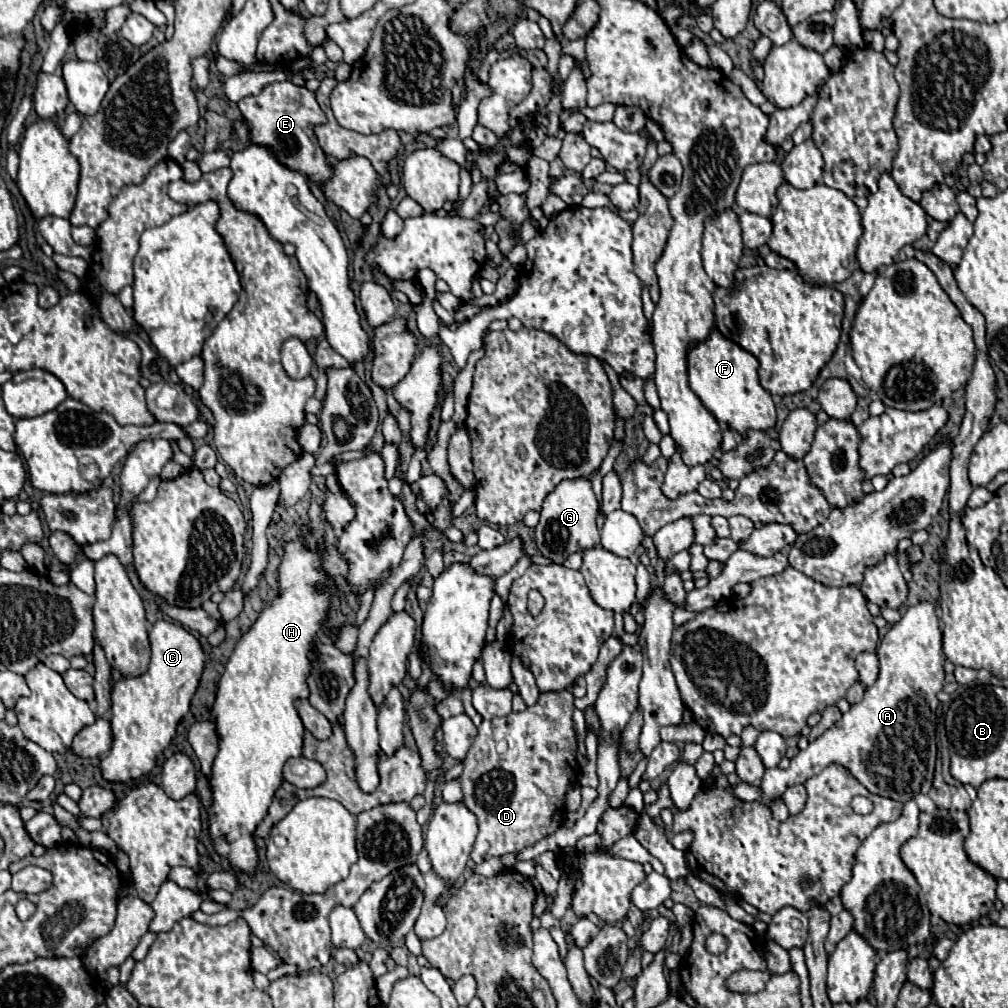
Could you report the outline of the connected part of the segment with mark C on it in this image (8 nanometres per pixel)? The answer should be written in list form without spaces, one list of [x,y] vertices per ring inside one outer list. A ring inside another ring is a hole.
[[[158,620],[150,630],[150,644],[152,644],[152,658],[150,666],[140,676],[122,676],[112,686],[112,732],[114,732],[114,744],[106,758],[102,758],[102,776],[110,782],[128,782],[132,778],[148,774],[154,764],[156,756],[172,742],[176,736],[178,722],[188,714],[190,700],[198,688],[198,680],[204,670],[204,650],[196,636],[192,636],[184,626],[178,622]]]

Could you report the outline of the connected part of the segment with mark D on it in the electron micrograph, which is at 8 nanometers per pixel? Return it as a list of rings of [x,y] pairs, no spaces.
[[[568,690],[542,692],[538,702],[524,712],[512,712],[502,718],[482,720],[478,736],[462,760],[464,770],[460,776],[462,804],[478,818],[478,836],[472,850],[474,864],[482,864],[492,856],[504,856],[518,852],[526,846],[534,846],[542,838],[558,830],[566,820],[566,788],[574,780],[574,756],[576,736],[572,728],[574,696]]]

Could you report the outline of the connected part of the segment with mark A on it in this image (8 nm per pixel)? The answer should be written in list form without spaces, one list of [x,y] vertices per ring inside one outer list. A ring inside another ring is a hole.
[[[918,602],[916,606],[912,606],[912,608],[906,610],[906,614],[902,616],[902,620],[900,620],[894,628],[888,630],[888,634],[880,640],[878,650],[876,650],[876,654],[878,654],[878,658],[880,658],[880,676],[878,676],[876,684],[870,686],[870,688],[866,688],[864,700],[862,700],[860,704],[852,704],[850,710],[842,716],[840,722],[836,722],[832,728],[828,728],[820,738],[816,738],[814,742],[810,742],[806,750],[800,750],[798,756],[790,760],[790,768],[788,768],[788,770],[784,770],[784,772],[780,772],[780,768],[768,768],[768,770],[766,770],[766,774],[764,774],[766,782],[764,782],[764,778],[762,778],[762,786],[760,786],[760,790],[762,790],[760,802],[762,802],[764,806],[772,808],[776,800],[782,800],[782,794],[786,792],[786,786],[804,784],[808,778],[816,776],[822,768],[826,768],[828,764],[834,764],[834,762],[846,766],[846,768],[848,768],[872,794],[880,794],[880,796],[886,796],[886,798],[892,798],[892,800],[898,800],[898,802],[906,802],[906,800],[910,800],[912,796],[916,796],[916,794],[920,792],[920,788],[922,788],[922,780],[924,780],[924,778],[928,778],[928,782],[932,784],[934,762],[936,762],[936,732],[934,732],[934,730],[936,730],[936,708],[938,708],[938,698],[936,698],[936,694],[938,694],[938,692],[942,690],[942,686],[944,686],[944,668],[942,668],[942,664],[944,664],[944,654],[942,654],[942,628],[940,628],[940,618],[938,618],[936,610],[938,610],[938,604],[936,604],[936,602]]]

